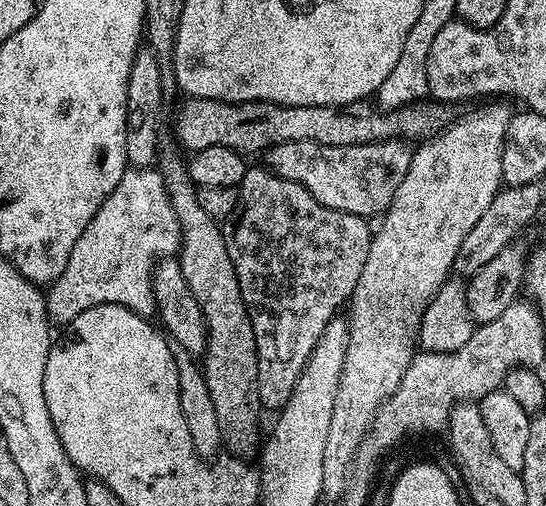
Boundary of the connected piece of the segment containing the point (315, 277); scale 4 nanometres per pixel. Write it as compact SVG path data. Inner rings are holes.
M250 166L245 172L241 186L237 188L237 209L232 220L233 228L224 232L225 244L231 265L235 269L235 277L239 281L239 289L243 293L243 301L249 308L249 317L258 332L269 340L257 348L257 388L262 408L280 412L293 395L295 385L299 381L301 371L309 354L315 349L325 326L338 314L341 306L352 300L353 290L359 281L359 273L363 273L363 265L367 265L367 253L371 238L371 227L360 215L343 213L335 209L327 209L303 189L295 181L287 181L274 171L264 166ZM280 287L302 287L305 290L305 319L297 315L285 323L285 331L289 334L289 347L277 348L273 338L277 331L269 327L269 311L261 303L269 303L273 299L273 291Z

